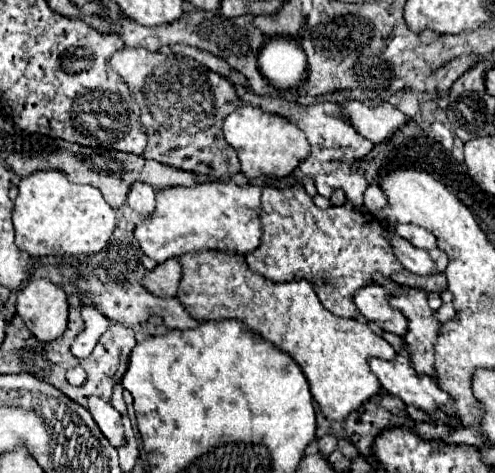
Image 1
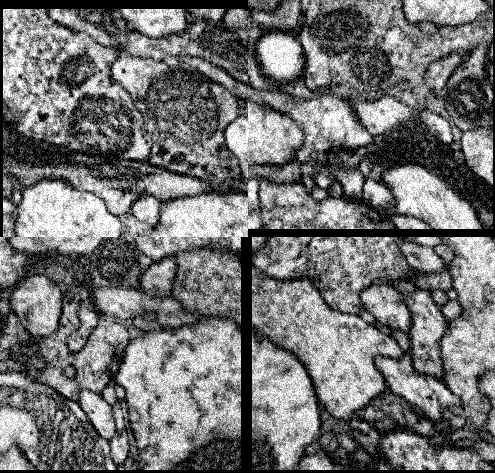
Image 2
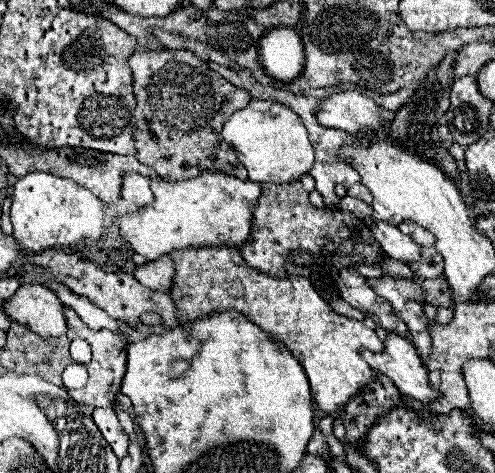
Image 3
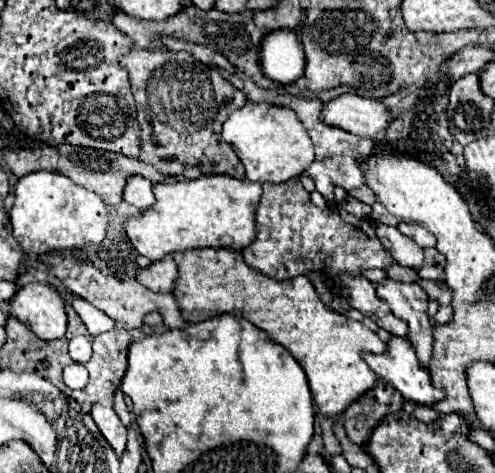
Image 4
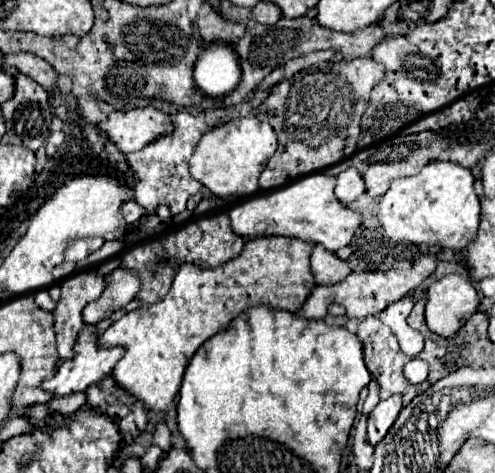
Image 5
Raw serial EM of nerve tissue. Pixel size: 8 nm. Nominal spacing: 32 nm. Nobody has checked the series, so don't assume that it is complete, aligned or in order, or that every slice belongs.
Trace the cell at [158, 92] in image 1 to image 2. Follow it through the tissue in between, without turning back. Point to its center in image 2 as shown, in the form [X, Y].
[186, 113]

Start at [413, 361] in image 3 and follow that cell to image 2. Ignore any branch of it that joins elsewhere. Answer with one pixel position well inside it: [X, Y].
[429, 394]

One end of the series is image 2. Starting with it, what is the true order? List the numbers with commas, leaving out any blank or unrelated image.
2, 1, 5, 4, 3

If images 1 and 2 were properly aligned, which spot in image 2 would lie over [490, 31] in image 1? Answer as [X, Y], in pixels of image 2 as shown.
[487, 23]

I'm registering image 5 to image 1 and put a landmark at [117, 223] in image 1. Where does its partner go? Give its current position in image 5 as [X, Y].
[373, 214]

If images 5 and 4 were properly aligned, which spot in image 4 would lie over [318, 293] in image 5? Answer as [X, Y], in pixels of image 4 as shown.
[171, 303]

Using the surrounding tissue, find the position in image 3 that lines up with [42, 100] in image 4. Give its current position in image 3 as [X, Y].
[42, 100]

